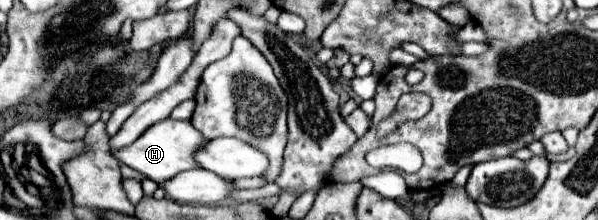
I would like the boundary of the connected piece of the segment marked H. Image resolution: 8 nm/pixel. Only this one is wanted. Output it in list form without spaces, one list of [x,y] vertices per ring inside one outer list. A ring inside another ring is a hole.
[[[165,118],[163,122],[157,122],[153,126],[149,126],[133,144],[121,148],[121,150],[113,150],[113,156],[121,162],[131,166],[133,170],[141,172],[143,176],[151,178],[153,182],[161,184],[167,178],[173,178],[175,174],[183,172],[183,170],[191,170],[195,168],[195,160],[193,160],[193,152],[201,148],[205,140],[201,138],[199,132],[195,132],[195,128],[191,126],[191,122],[183,122],[183,120],[173,120],[173,118]]]

